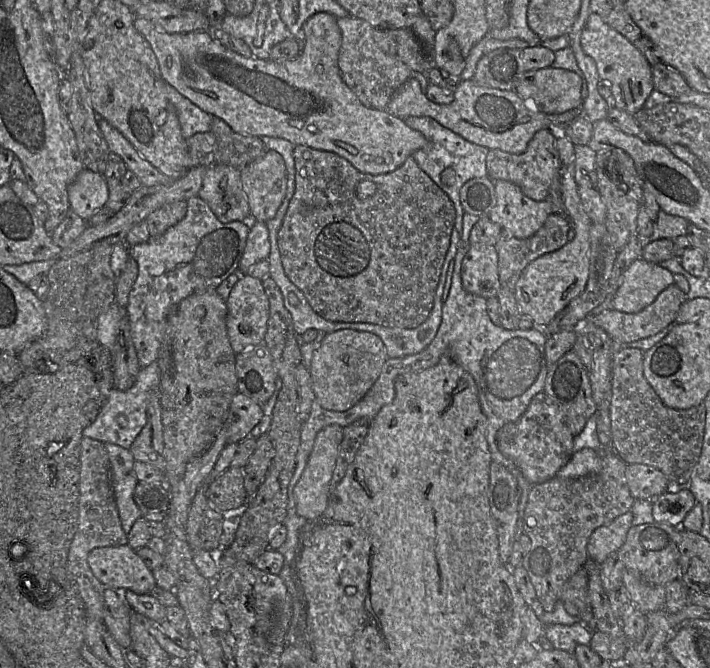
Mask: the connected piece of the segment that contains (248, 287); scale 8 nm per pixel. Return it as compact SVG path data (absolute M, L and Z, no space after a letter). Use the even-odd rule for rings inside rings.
M242 274L225 300L227 305L226 328L231 348L238 354L264 341L269 318L269 301L262 280Z

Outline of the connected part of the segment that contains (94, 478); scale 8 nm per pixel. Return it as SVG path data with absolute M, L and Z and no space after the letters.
M83 437L81 440L79 492L78 527L69 548L67 565L86 606L87 616L103 621L103 593L108 587L94 576L88 564L88 556L96 548L127 545L128 537L122 528L114 498L110 463L104 444L87 437Z

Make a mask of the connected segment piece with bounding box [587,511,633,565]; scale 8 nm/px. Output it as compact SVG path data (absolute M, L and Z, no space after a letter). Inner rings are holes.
M629 511L610 524L595 529L587 544L589 560L601 565L610 556L615 555L625 543L627 533L633 526L632 520L633 514Z

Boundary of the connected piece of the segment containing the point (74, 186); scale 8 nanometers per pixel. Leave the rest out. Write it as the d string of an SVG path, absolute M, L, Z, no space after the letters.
M86 168L78 174L68 188L70 208L85 221L106 205L108 196L106 178Z

